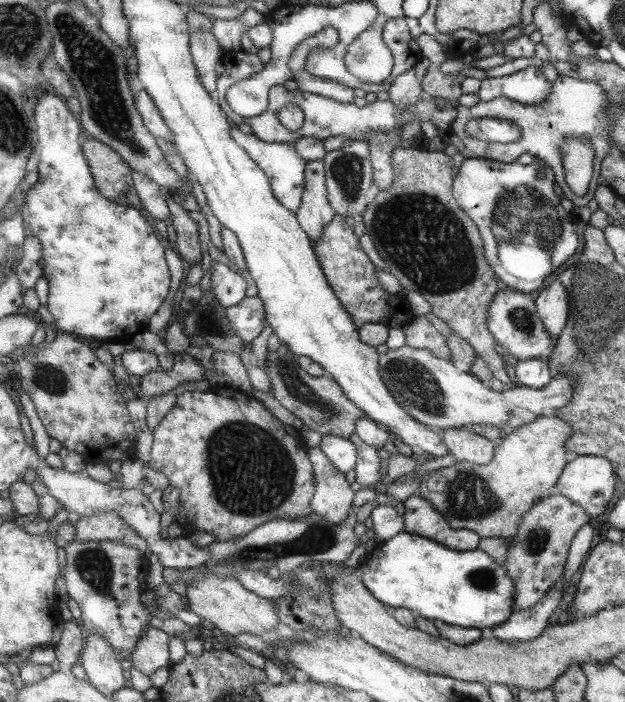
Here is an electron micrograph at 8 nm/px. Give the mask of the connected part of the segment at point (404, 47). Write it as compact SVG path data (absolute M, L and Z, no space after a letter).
M404 16L389 18L383 25L381 38L390 50L393 60L389 76L383 82L385 90L388 90L395 77L409 71L422 59L421 49L417 46L417 37L413 37L409 31L408 20Z

